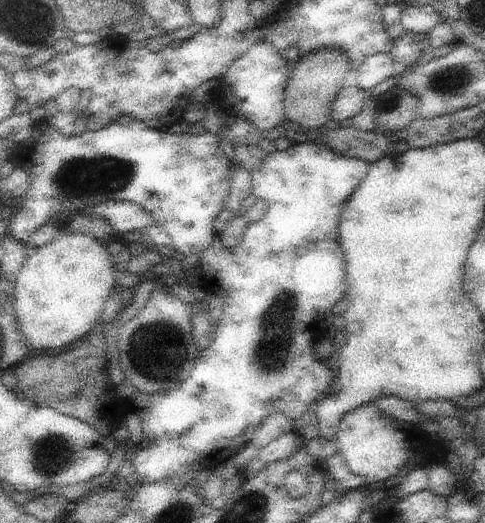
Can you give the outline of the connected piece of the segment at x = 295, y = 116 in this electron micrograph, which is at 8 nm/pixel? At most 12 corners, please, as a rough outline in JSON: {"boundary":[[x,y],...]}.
{"boundary":[[347,53],[300,54],[287,81],[286,121],[313,131],[352,69]]}

